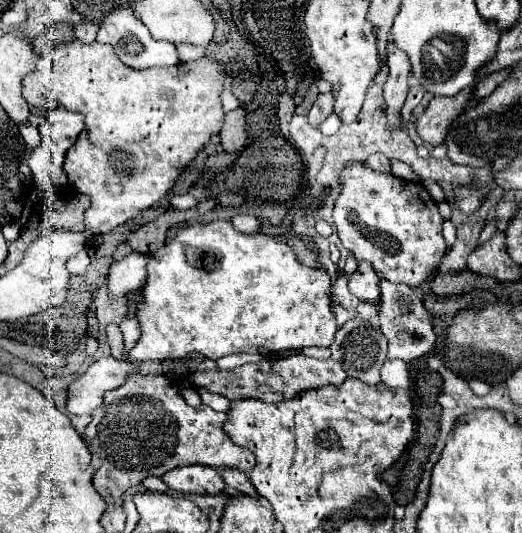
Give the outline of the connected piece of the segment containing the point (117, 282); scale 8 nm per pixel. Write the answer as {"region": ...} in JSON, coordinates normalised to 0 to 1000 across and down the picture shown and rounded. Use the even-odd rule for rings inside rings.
{"region":[[[253,473],[249,480],[218,492],[207,514],[207,559],[211,567],[226,567],[241,552],[268,544],[280,529],[280,495],[284,480],[268,473]]]}

